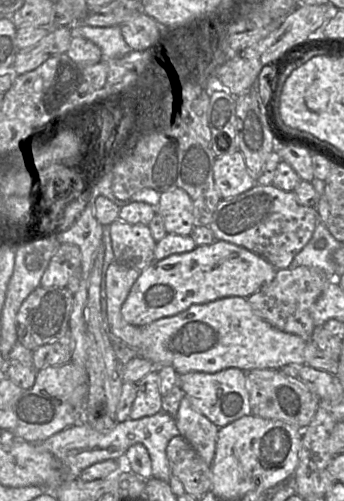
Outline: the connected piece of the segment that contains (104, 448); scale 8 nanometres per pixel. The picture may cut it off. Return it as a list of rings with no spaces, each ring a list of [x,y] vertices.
[[[161,410],[152,416],[137,420],[127,419],[116,423],[107,432],[97,431],[87,423],[77,423],[40,442],[40,446],[60,461],[63,483],[77,479],[85,468],[95,463],[105,460],[118,460],[135,444],[142,444],[147,448],[151,458],[152,476],[169,482],[172,472],[166,449],[169,441],[176,436],[179,436],[179,430],[176,426],[175,417]]]

